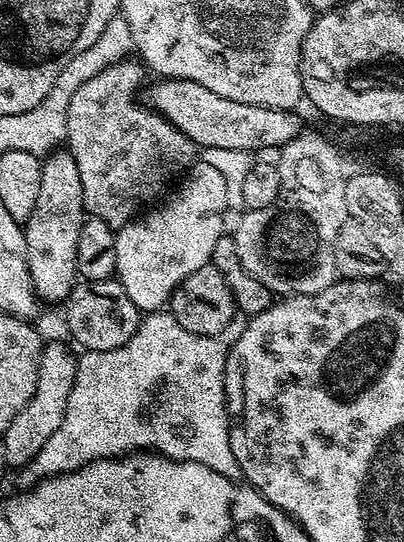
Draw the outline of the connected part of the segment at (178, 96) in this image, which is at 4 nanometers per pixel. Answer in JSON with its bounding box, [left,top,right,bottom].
[149,78,304,154]

